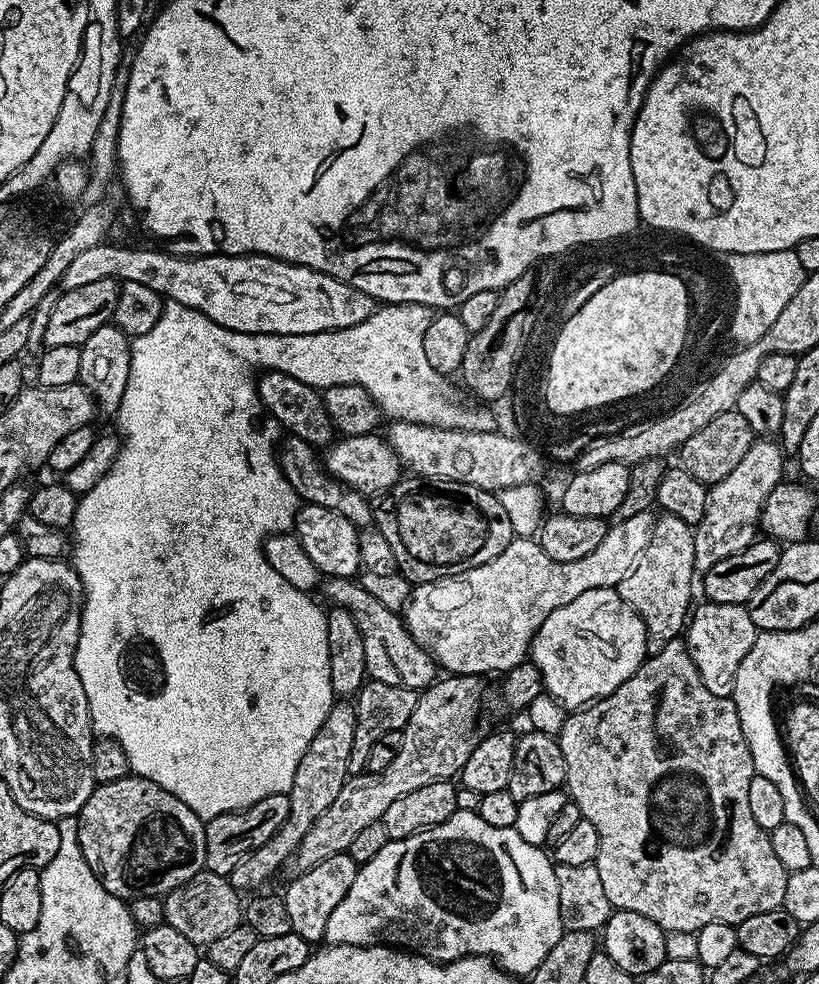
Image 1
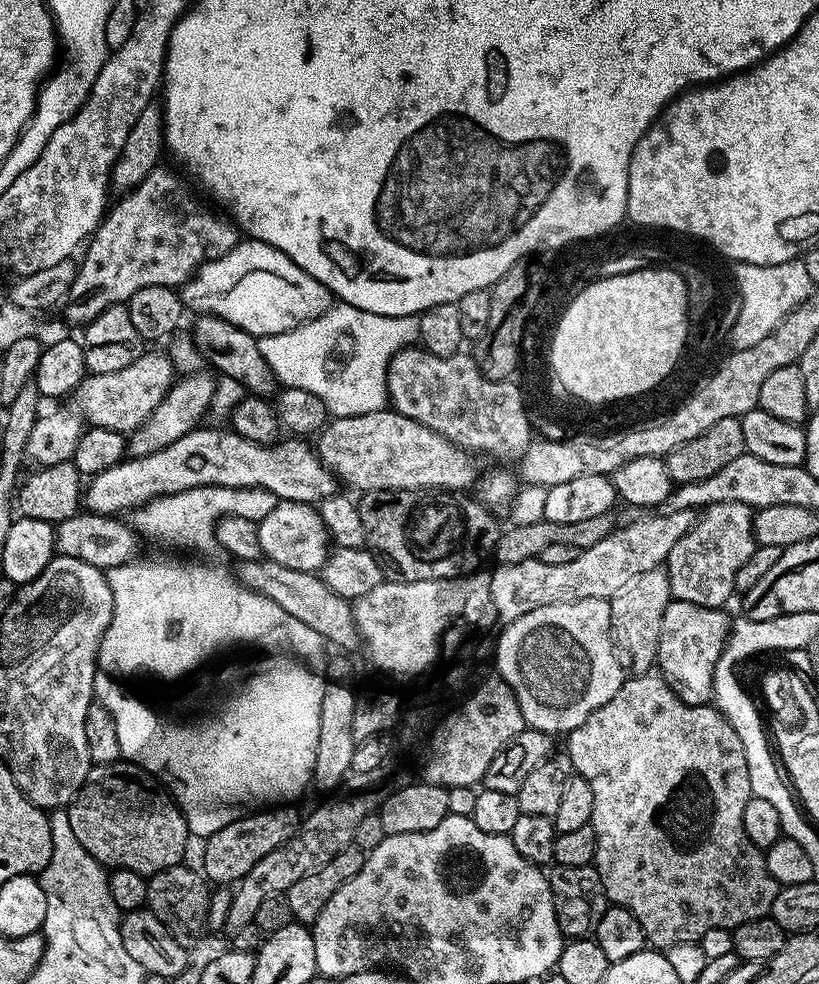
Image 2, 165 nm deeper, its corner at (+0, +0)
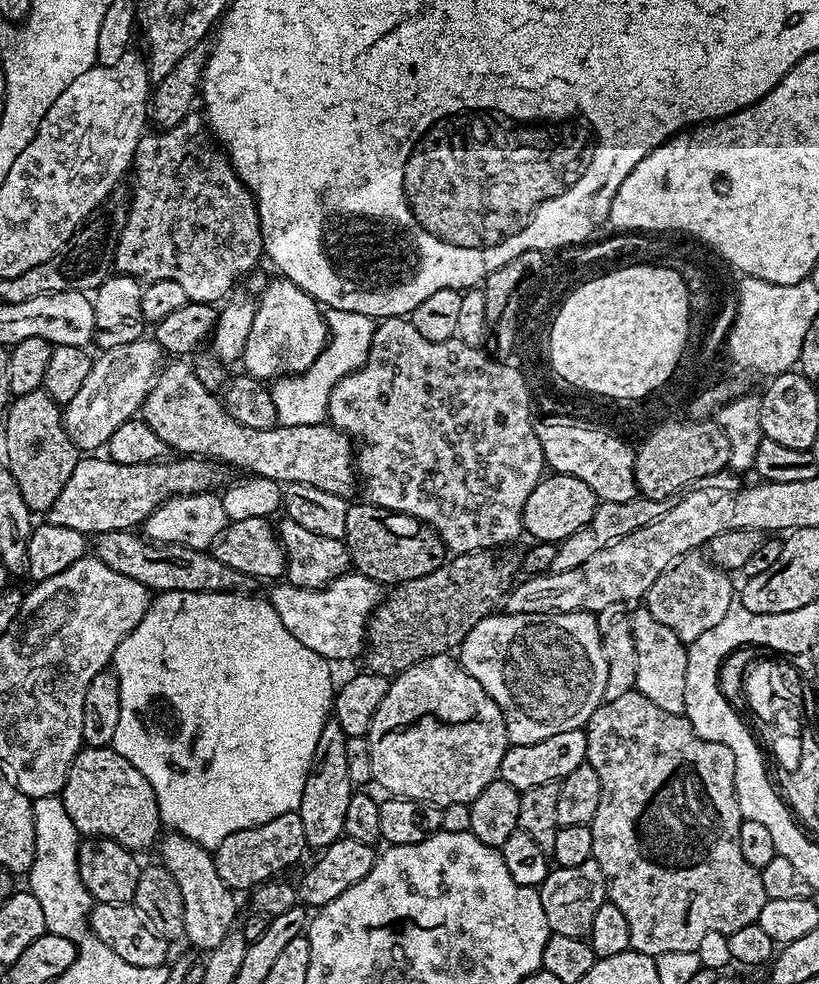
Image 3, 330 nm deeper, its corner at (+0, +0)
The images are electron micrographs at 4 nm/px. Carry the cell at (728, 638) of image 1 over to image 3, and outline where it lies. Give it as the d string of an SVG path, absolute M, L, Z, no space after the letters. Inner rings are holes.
M636 606L631 609L632 637L634 650L638 654L638 674L635 691L640 692L654 706L666 710L666 714L684 715L686 706L686 662L688 649L683 640L670 630L670 626L662 626L650 614L647 606ZM640 607L640 608L636 608Z

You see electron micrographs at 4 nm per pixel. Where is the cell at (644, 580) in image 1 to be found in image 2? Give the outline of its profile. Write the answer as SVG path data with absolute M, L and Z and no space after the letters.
M667 567L646 570L646 574L638 574L626 582L609 600L612 611L612 623L615 631L624 635L624 644L628 647L628 656L632 659L633 673L653 671L658 654L658 638L662 630L662 614L666 614L666 606L672 601L670 578Z

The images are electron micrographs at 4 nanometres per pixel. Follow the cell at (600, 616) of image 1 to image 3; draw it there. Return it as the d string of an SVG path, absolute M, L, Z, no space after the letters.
M509 611L500 615L482 618L482 622L466 634L458 649L458 659L468 673L482 682L482 690L498 702L506 722L509 745L542 742L554 738L554 734L584 728L597 706L605 701L608 677L606 654L602 654L595 615L590 612L518 614Z

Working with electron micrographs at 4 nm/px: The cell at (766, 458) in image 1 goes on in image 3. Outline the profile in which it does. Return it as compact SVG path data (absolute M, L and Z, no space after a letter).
M699 551L690 552L681 556L675 564L669 564L642 600L655 620L662 622L662 626L670 626L670 630L689 645L706 634L706 630L714 630L714 626L726 618L734 602L732 580L733 577L724 569L717 568L707 555Z

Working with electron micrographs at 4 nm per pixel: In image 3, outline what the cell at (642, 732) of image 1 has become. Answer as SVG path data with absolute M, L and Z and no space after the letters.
M635 690L621 694L613 700L605 700L598 705L588 720L586 731L588 734L586 762L594 766L595 772L598 773L598 782L602 782L602 798L598 802L598 811L594 814L590 825L594 834L592 859L598 862L604 875L604 885L608 891L607 899L614 906L618 906L618 910L622 910L626 923L630 925L631 951L654 957L674 954L674 950L695 952L698 942L702 942L705 934L711 932L727 934L742 926L757 923L762 914L762 906L768 901L768 895L762 887L760 869L750 866L750 862L742 858L742 850L738 846L738 830L742 817L734 786L734 754L730 754L730 746L722 746L722 742L710 742L702 738L696 733L687 716L666 714L666 710L654 706L650 698Z

